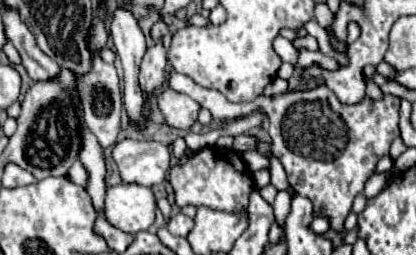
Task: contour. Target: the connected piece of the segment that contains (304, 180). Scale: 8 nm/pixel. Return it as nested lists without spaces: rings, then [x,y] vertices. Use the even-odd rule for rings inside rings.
[[[169,72],[169,86],[183,92],[207,108],[213,118],[235,119],[258,108],[267,112],[271,122],[271,148],[281,160],[287,180],[295,194],[313,202],[315,216],[327,216],[333,230],[343,230],[343,222],[351,212],[353,198],[363,192],[363,184],[373,174],[375,164],[389,152],[393,138],[399,136],[399,98],[385,94],[381,100],[363,98],[357,106],[345,106],[323,84],[311,90],[293,90],[277,96],[263,94],[247,103],[229,102],[219,90],[209,90],[193,82],[185,74]]]

